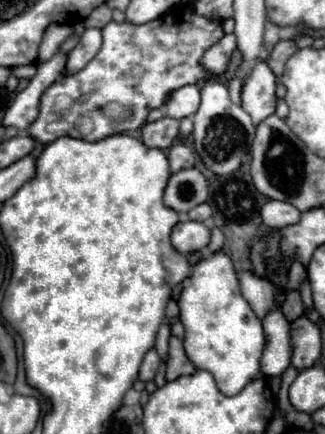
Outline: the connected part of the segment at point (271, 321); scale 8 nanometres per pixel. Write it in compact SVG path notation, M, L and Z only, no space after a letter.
M274 309L262 319L266 347L262 355L262 371L266 377L280 377L290 363L290 323Z

